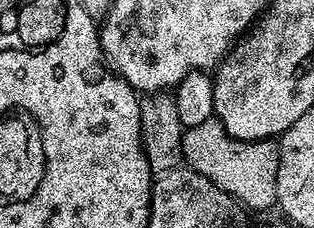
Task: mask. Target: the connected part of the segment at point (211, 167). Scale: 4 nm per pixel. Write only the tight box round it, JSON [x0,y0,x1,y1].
[183,119,279,210]

